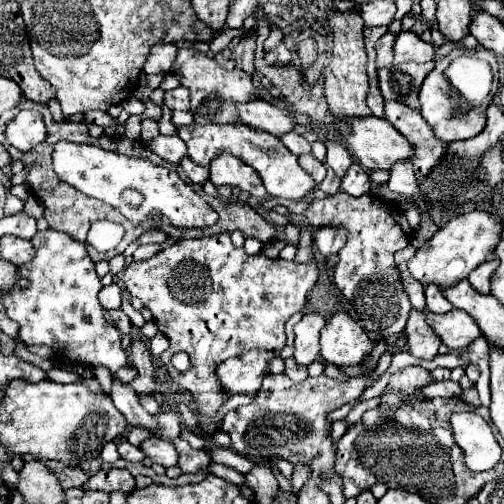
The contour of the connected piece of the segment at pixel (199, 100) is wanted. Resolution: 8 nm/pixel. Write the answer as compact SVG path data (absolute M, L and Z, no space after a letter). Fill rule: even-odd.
M179 49L177 59L169 71L177 77L177 81L189 89L191 93L191 111L197 123L235 123L239 121L235 103L249 101L249 93L253 91L251 77L243 69L225 69L209 59L207 55L199 53L197 49Z

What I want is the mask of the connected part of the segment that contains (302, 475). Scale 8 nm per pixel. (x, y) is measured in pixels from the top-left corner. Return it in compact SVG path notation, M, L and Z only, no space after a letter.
M298 463L294 467L293 475L290 480L293 487L293 492L297 493L301 487L310 479L310 477L310 467L306 464Z

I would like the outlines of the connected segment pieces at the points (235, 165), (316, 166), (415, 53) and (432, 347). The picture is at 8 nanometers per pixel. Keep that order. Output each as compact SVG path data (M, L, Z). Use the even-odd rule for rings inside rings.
M217 155L215 157L215 163L211 163L211 183L215 187L229 185L231 189L247 191L249 195L253 195L261 201L265 201L269 197L257 171L247 167L243 161L239 161L233 155Z
M301 155L301 157L299 157L299 165L315 179L317 185L319 185L319 181L325 177L325 167L323 167L313 155Z
M401 31L395 39L393 45L393 63L401 65L405 61L417 61L417 63L425 63L433 59L433 45L421 41L419 37L415 37L415 33L405 33Z
M419 311L409 313L407 327L405 327L405 339L407 339L409 353L413 357L425 359L425 361L433 361L437 357L441 339L431 331L431 327L429 329L425 327L423 313L419 313Z

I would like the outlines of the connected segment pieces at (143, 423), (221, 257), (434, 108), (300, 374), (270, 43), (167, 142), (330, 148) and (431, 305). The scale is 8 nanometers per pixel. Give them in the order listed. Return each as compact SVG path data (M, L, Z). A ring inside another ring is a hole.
M53 229L37 231L31 243L35 247L33 261L17 267L17 275L25 281L25 285L15 285L11 291L1 295L7 317L19 323L19 337L23 343L47 345L53 347L53 351L63 347L63 355L67 355L69 361L81 361L93 369L105 367L113 381L111 399L125 415L127 423L157 431L157 417L149 415L141 407L137 393L115 377L115 373L127 365L127 353L121 347L119 331L103 317L101 303L97 299L103 285L95 273L95 263L87 255L87 245Z
M229 233L177 241L175 245L159 251L147 261L133 261L123 271L125 291L133 297L139 297L143 305L151 309L159 331L169 337L171 347L161 355L161 361L167 367L171 381L191 391L191 395L195 397L197 411L201 415L201 429L207 435L213 433L211 417L225 401L223 395L219 397L219 383L215 383L215 367L219 365L219 361L225 361L229 357L241 357L251 349L283 349L286 345L287 319L305 307L307 293L313 289L317 279L319 267L315 261L297 263L285 259L269 259L263 253L247 255L245 249L233 247ZM177 351L185 351L191 359L191 369L187 373L179 373L171 365L171 357Z
M447 55L445 59L441 59L435 69L425 77L421 91L419 91L419 111L423 115L423 119L431 125L433 133L437 139L441 141L457 141L457 139L469 139L475 137L477 133L481 133L481 129L485 127L485 109L491 103L491 97L487 97L483 103L471 103L465 95L461 95L451 83L447 83L445 77L445 69L449 67L449 63L455 59L455 55Z
M289 357L289 359L285 359L285 375L287 375L289 379L293 379L295 383L299 383L299 381L303 381L303 379L307 377L307 367L297 365L295 359Z
M273 25L269 37L264 42L264 52L273 50L283 39L283 32L279 26Z
M157 135L145 143L149 145L149 149L153 153L157 153L161 159L165 159L169 163L179 163L179 159L185 155L185 143L181 141L181 137Z
M327 141L327 165L339 175L345 177L347 169L353 165L353 159L349 155L349 151L339 143L339 141Z
M435 285L425 287L425 297L427 297L427 309L433 313L449 313L453 309L451 303L441 295L441 289Z

